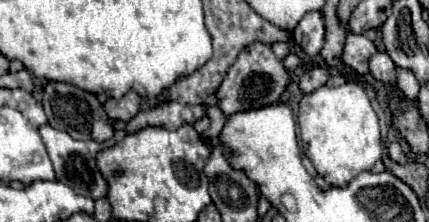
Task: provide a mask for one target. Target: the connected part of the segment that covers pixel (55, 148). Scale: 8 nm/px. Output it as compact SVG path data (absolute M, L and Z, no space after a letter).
M46 124L46 126L40 128L40 136L42 136L42 140L46 144L46 150L48 150L48 156L50 156L52 164L54 164L56 180L60 180L62 184L70 186L80 196L88 196L88 186L90 186L90 196L94 200L96 198L106 198L108 184L106 184L106 180L102 178L102 174L96 168L96 154L100 150L110 148L120 140L123 140L126 137L124 130L115 131L114 136L103 143L94 142L94 140L84 142L84 140L74 140L70 134L60 132L60 130L56 130L56 128L52 128L52 126Z

